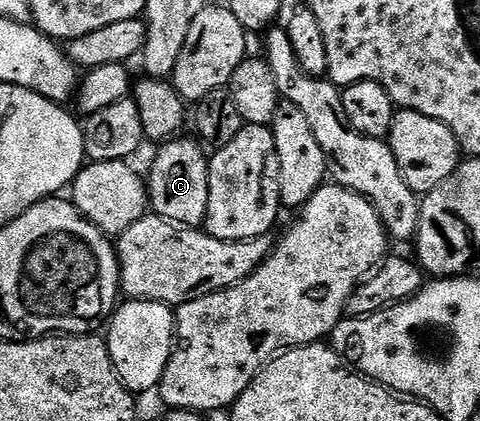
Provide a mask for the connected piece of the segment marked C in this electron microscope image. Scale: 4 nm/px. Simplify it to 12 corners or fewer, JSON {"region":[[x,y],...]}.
{"region":[[175,137],[150,167],[155,215],[201,228],[210,159],[197,138]]}

